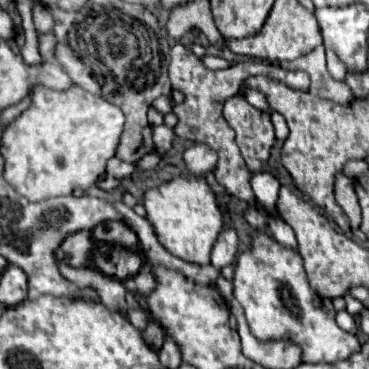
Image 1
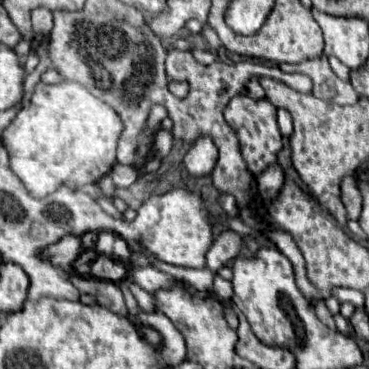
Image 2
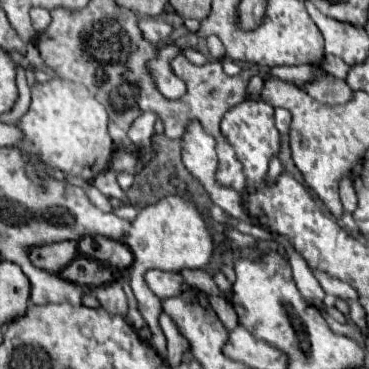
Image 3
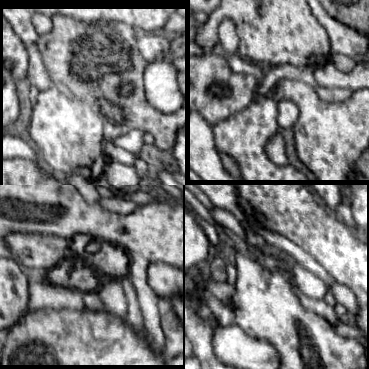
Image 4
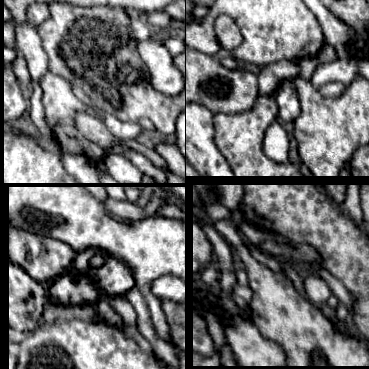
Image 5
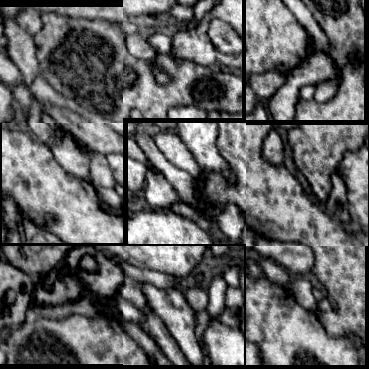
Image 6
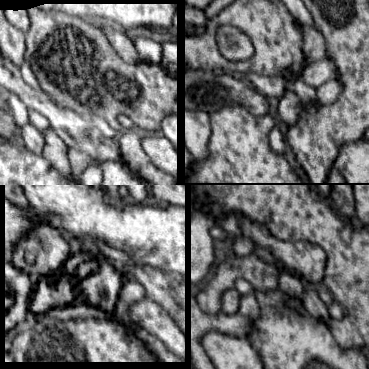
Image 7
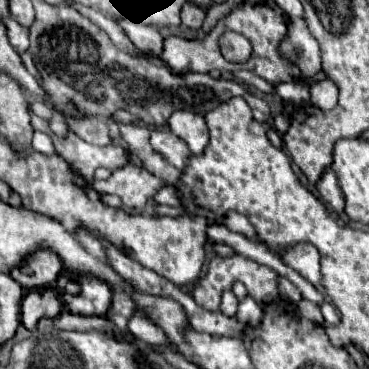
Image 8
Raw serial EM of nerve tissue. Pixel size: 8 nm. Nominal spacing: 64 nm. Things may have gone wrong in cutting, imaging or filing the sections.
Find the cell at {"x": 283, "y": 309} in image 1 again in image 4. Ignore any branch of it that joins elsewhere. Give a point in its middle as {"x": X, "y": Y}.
{"x": 314, "y": 352}

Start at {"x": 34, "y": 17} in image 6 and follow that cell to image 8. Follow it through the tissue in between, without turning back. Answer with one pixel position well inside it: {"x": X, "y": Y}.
{"x": 21, "y": 9}

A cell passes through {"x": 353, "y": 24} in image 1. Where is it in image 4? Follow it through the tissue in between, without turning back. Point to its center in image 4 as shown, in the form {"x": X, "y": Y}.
{"x": 357, "y": 46}

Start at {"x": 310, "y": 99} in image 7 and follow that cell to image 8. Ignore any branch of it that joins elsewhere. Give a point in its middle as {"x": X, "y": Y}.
{"x": 294, "y": 91}

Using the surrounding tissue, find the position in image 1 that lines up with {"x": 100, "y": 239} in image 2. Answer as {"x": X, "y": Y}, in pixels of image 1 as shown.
{"x": 104, "y": 236}

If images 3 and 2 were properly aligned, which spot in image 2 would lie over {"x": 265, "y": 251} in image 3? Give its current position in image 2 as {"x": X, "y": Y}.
{"x": 264, "y": 254}

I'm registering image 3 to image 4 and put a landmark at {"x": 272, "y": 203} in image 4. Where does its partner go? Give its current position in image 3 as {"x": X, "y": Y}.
{"x": 273, "y": 205}

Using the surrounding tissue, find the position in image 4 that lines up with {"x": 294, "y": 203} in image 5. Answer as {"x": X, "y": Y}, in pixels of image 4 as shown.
{"x": 285, "y": 203}

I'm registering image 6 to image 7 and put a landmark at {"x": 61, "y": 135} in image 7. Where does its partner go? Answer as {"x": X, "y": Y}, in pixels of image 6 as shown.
{"x": 71, "y": 127}

